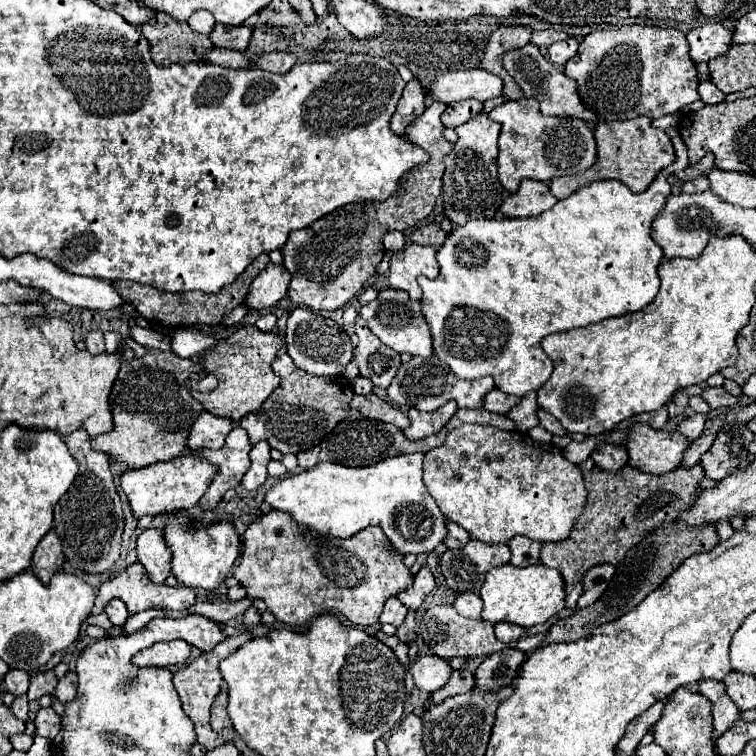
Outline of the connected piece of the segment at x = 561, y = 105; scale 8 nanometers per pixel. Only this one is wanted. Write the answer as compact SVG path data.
M526 44L522 50L514 50L508 52L504 58L504 68L506 72L516 80L516 84L520 86L520 90L524 92L526 98L534 98L540 104L542 114L546 116L572 116L584 122L592 122L598 124L598 116L592 114L590 110L586 110L582 98L578 98L578 86L574 80L570 80L564 72L560 72L558 68L554 68L536 46Z

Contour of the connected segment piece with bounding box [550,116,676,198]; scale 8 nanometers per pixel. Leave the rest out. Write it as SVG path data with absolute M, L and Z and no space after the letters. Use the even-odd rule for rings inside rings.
M638 116L634 120L624 120L624 122L600 122L594 128L594 138L598 144L598 162L592 168L578 172L574 176L550 180L550 190L556 198L568 198L578 188L592 184L596 180L620 180L632 192L640 194L650 186L650 182L658 176L660 170L668 168L676 160L668 134L660 128L654 128L652 118Z

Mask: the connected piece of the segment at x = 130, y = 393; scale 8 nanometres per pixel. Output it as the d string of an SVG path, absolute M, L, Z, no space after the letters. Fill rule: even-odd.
M148 348L142 358L122 360L118 378L110 392L114 428L108 434L96 436L92 440L92 448L124 462L132 470L146 468L156 462L168 462L184 454L190 426L204 410L188 390L192 388L194 374L200 374L202 380L214 380L214 376L204 374L190 358L180 358L174 352Z

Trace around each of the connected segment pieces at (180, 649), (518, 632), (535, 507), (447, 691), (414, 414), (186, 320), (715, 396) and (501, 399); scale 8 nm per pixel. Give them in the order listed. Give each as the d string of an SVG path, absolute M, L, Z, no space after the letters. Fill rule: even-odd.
M172 640L172 642L162 642L162 644L154 644L150 648L140 650L132 658L132 664L138 668L144 668L144 666L154 666L154 668L182 666L182 664L186 664L188 656L190 656L190 644L186 644L184 640Z
M498 622L498 624L494 626L494 630L496 630L496 638L498 638L500 642L506 642L506 644L516 642L516 640L524 634L524 628L522 628L522 626L514 626L514 624L510 624L510 622Z
M466 424L452 430L440 448L426 452L424 486L450 522L460 524L472 538L486 544L506 544L518 534L536 542L560 542L568 538L588 498L580 468L568 462L560 448L540 444L526 432L504 432L480 424Z
M458 670L458 672L454 672L450 676L450 680L446 682L446 686L442 686L440 690L436 690L434 696L430 696L426 702L428 704L440 704L440 702L444 702L450 696L456 696L456 694L472 690L472 684L474 684L474 674L466 672L466 670Z
M454 402L444 404L442 408L434 410L434 412L420 412L410 408L408 410L408 420L410 420L410 428L404 430L406 438L412 440L420 440L432 434L438 434L442 430L442 426L454 416L454 412L458 410L458 406Z
M268 254L258 256L232 284L226 284L220 292L216 294L204 294L204 292L182 292L182 294L172 294L172 292L160 292L152 286L146 284L138 284L138 282L130 282L130 280L120 280L114 282L116 290L122 294L122 298L128 298L128 302L146 318L150 320L154 326L162 326L162 328L188 328L194 324L220 324L220 320L224 318L224 314L228 314L230 310L234 310L236 306L240 306L248 294L248 288L252 284L252 280L260 274L262 268L266 268L270 264Z
M706 388L702 398L710 404L710 408L728 408L728 406L736 406L740 402L740 398L728 394L724 388Z
M494 388L484 396L484 406L482 408L490 410L490 412L496 412L496 414L506 414L518 402L520 402L518 396L510 396L510 394L504 394L504 392Z

